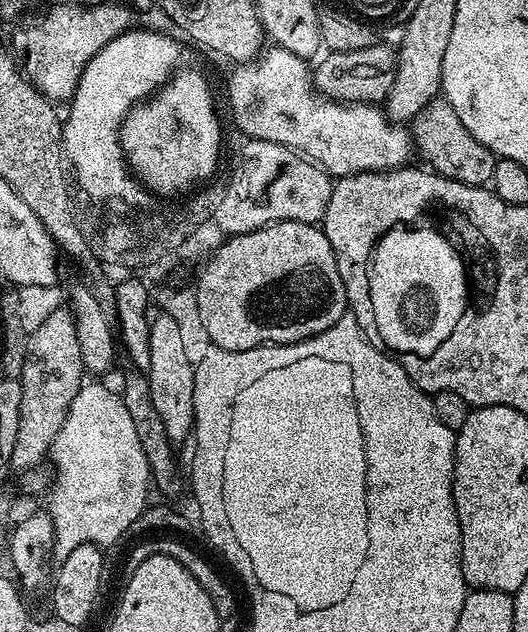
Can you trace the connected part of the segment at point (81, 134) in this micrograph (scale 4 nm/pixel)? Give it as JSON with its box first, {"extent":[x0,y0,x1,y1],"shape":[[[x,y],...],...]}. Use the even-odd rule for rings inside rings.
{"extent":[62,27,179,205],"shape":[[[131,27],[122,33],[112,43],[108,43],[84,67],[80,79],[76,83],[76,91],[68,102],[70,110],[64,113],[62,127],[62,152],[65,160],[72,168],[72,173],[77,184],[84,184],[90,193],[97,197],[122,197],[133,205],[146,205],[147,190],[136,182],[134,173],[131,172],[126,158],[122,154],[119,133],[122,121],[131,109],[139,102],[158,93],[165,83],[174,76],[179,68],[178,41],[166,33],[157,33],[154,29],[137,29]]]}

